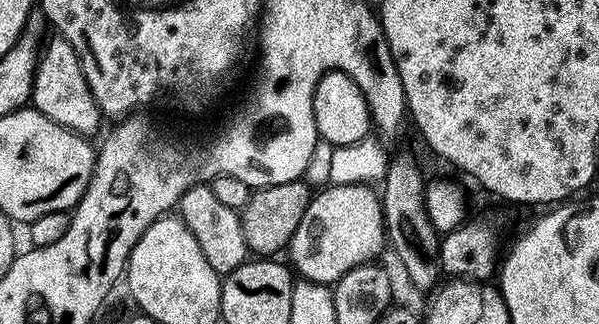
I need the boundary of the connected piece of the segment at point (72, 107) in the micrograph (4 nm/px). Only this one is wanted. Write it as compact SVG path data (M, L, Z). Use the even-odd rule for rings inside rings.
M55 34L52 40L46 41L36 66L35 78L32 82L30 103L53 122L65 126L69 130L88 138L94 137L99 128L101 113L91 93L89 82L81 70L81 62L63 37Z

